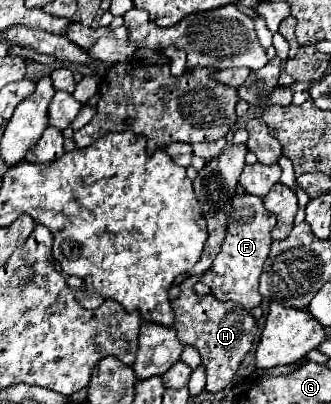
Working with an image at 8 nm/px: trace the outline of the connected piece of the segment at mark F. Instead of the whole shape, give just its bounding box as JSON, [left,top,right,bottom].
[201,193,275,311]

